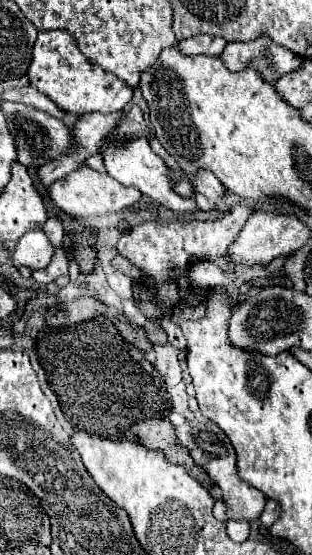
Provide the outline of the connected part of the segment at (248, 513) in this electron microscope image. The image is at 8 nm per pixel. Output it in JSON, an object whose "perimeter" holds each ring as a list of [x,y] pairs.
{"perimeter":[[[188,417],[184,425],[176,427],[176,437],[178,437],[180,445],[190,451],[194,463],[200,465],[210,475],[210,479],[220,487],[222,499],[224,499],[224,505],[226,505],[226,519],[228,521],[230,519],[232,521],[258,519],[258,515],[264,509],[266,497],[262,495],[262,491],[244,483],[238,477],[238,473],[236,473],[236,453],[234,453],[234,447],[230,443],[230,439],[222,433],[222,429],[218,429],[212,421],[196,421],[196,419]]]}

